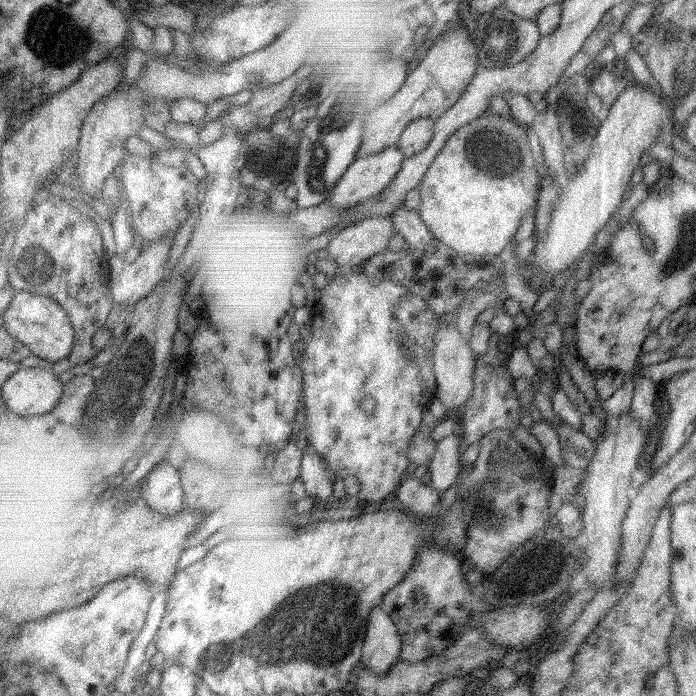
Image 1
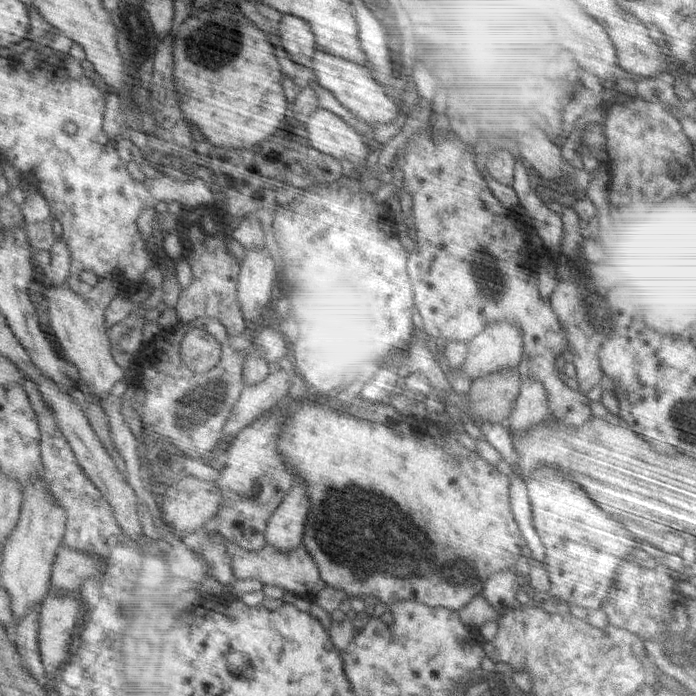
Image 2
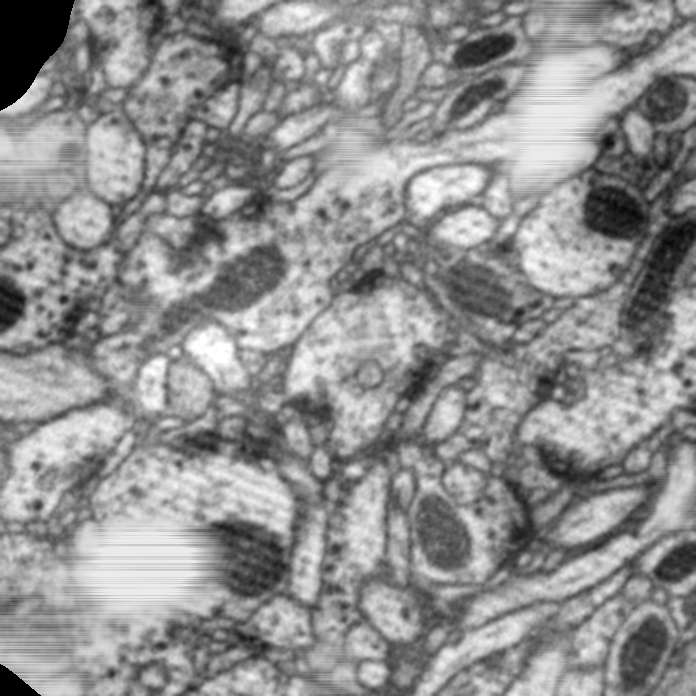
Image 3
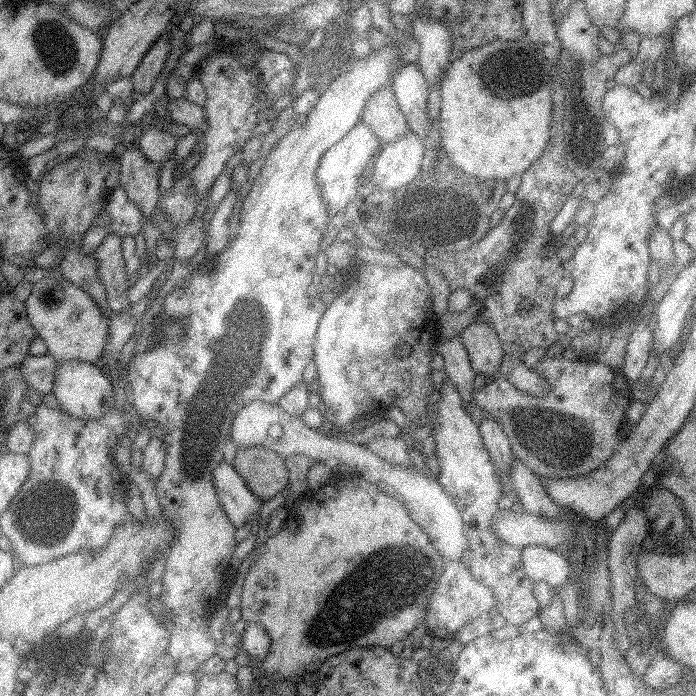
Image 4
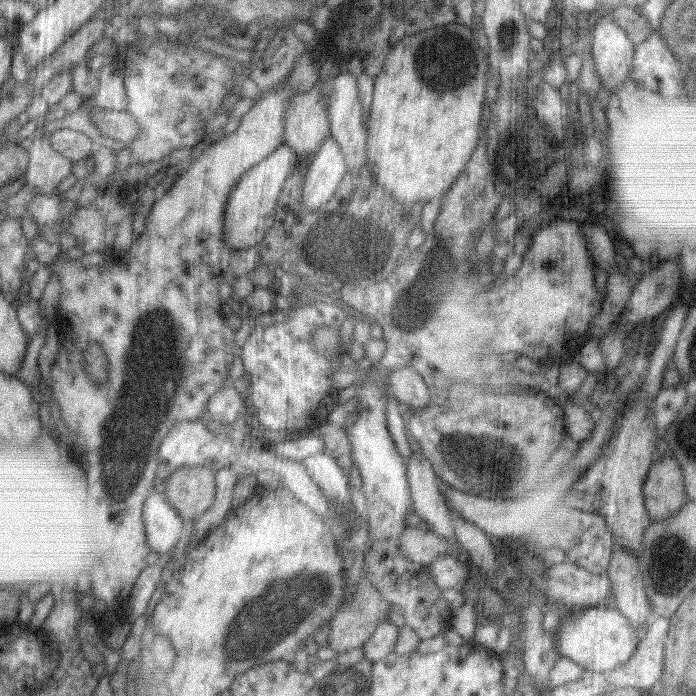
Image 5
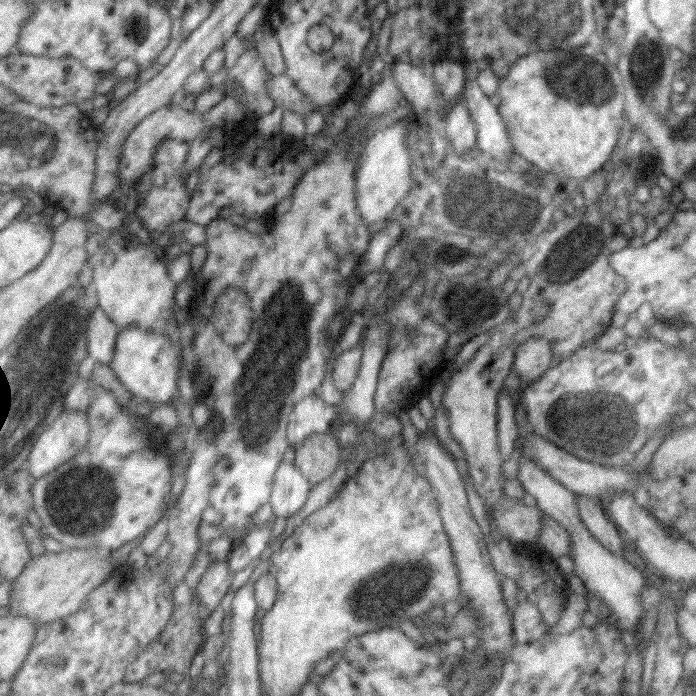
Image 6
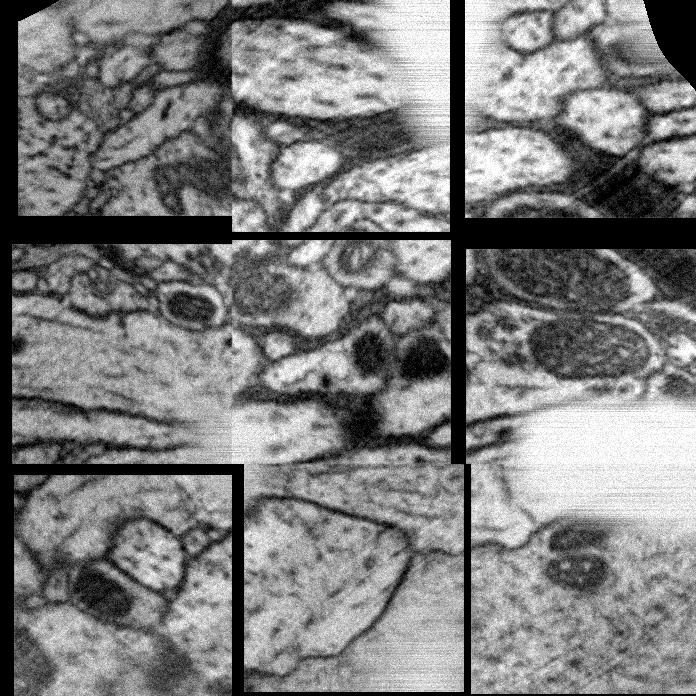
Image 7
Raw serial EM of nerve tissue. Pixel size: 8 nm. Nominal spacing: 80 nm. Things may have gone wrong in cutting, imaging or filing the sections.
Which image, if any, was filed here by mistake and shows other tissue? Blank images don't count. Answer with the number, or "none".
7

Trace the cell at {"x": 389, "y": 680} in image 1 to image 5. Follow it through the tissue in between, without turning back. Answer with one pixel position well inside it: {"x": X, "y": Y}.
{"x": 350, "y": 627}

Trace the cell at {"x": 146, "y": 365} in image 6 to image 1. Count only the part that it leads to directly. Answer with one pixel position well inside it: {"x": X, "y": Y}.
{"x": 34, "y": 392}

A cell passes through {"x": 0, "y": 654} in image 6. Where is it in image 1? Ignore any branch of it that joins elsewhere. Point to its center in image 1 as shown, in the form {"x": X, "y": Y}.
{"x": 88, "y": 646}

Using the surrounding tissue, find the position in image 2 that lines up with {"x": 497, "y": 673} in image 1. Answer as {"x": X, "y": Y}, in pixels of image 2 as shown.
{"x": 183, "y": 558}

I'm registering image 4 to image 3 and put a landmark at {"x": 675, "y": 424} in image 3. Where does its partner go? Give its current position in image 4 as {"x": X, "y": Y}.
{"x": 676, "y": 212}

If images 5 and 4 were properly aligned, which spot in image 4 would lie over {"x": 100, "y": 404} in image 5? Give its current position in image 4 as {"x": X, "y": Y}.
{"x": 179, "y": 392}

